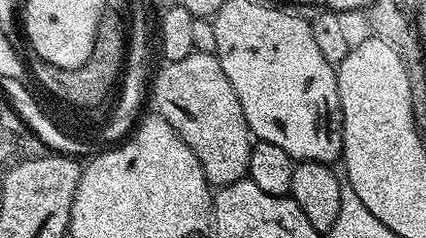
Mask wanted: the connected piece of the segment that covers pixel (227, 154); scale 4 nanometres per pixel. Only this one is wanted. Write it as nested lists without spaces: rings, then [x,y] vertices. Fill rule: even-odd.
[[[196,50],[185,58],[172,60],[154,73],[149,92],[155,95],[154,111],[177,130],[177,134],[197,154],[208,184],[232,184],[247,176],[253,137],[245,122],[245,110],[237,102],[237,94],[221,70],[214,51]]]

